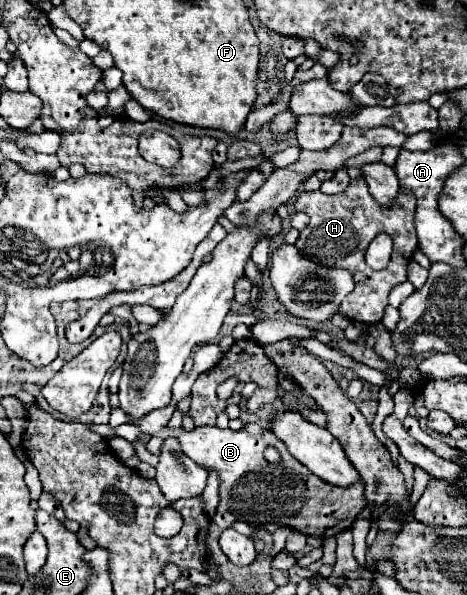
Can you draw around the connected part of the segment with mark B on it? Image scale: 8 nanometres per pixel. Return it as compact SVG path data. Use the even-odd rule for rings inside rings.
M246 424L242 430L220 430L216 426L200 426L192 432L178 429L161 429L155 434L167 439L174 436L180 442L182 452L204 468L214 468L220 474L220 506L210 522L208 530L208 554L212 562L226 564L228 558L218 546L220 534L230 528L236 520L250 524L256 530L274 532L276 528L292 528L306 536L330 538L348 530L362 508L368 504L364 498L364 480L356 480L352 486L342 488L324 482L322 478L308 472L286 446L270 432L258 424ZM266 446L274 446L282 454L282 464L272 464L264 458Z

